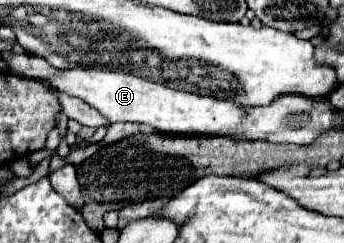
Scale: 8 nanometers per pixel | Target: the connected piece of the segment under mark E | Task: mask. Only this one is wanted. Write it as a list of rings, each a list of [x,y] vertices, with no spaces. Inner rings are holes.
[[[68,68],[60,70],[48,84],[64,94],[76,96],[102,112],[110,122],[138,122],[148,124],[164,134],[204,134],[218,136],[220,132],[234,130],[246,116],[246,108],[234,100],[216,100],[212,96],[196,96],[184,90],[174,90],[164,84],[142,80],[134,74],[106,72],[98,68]]]

